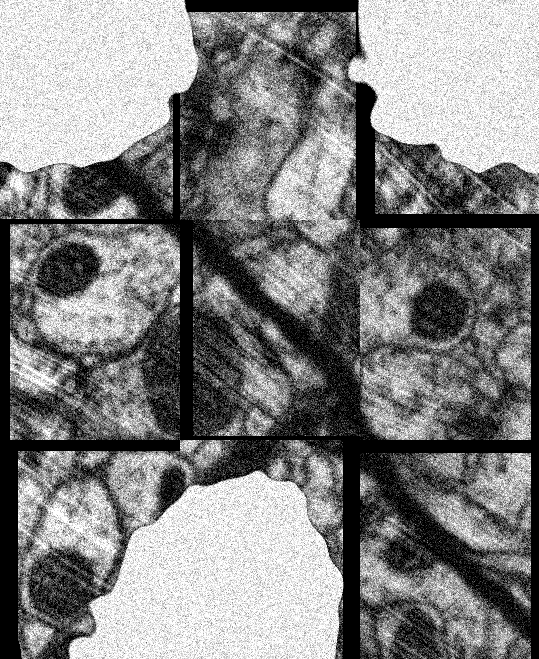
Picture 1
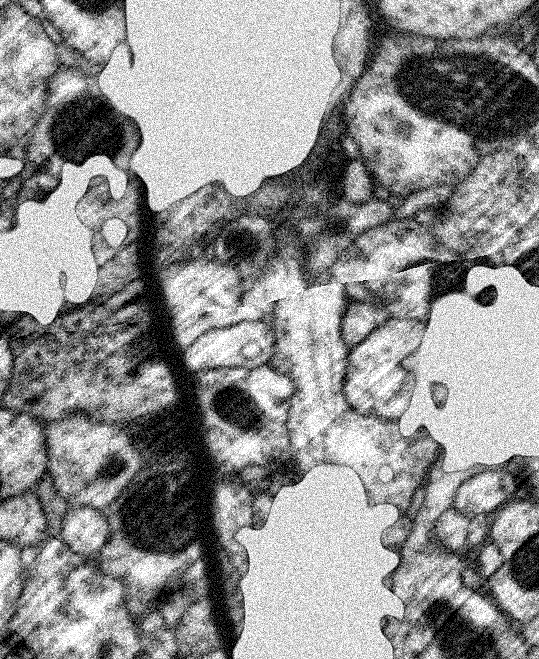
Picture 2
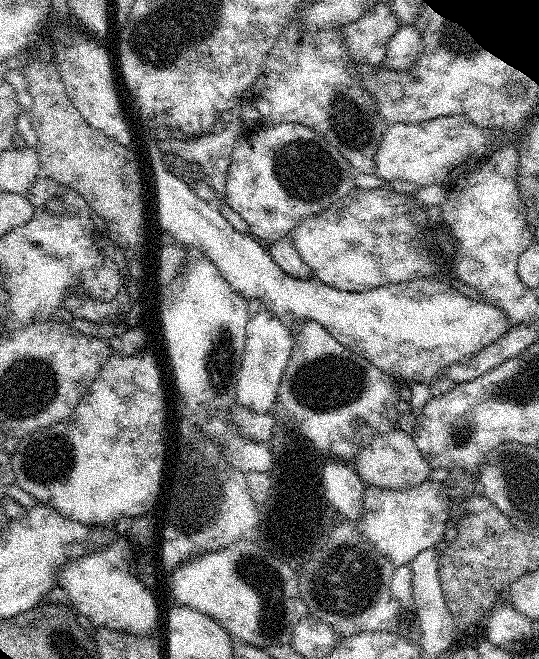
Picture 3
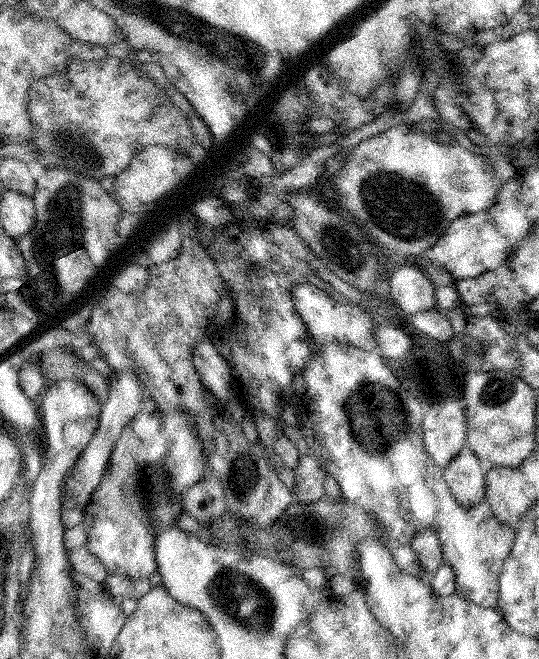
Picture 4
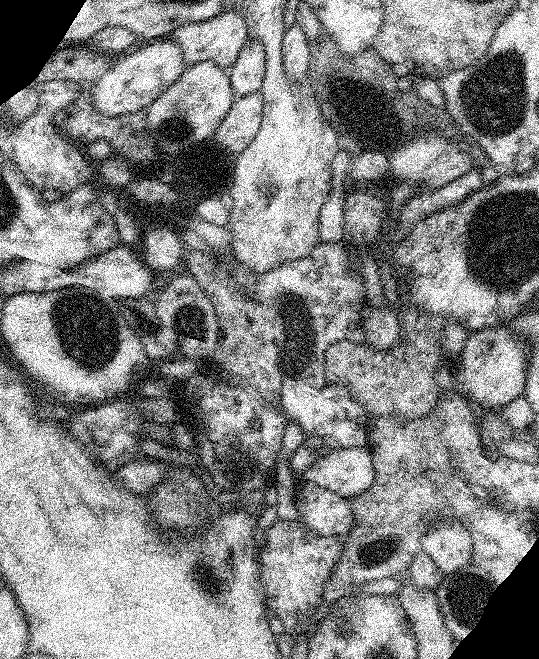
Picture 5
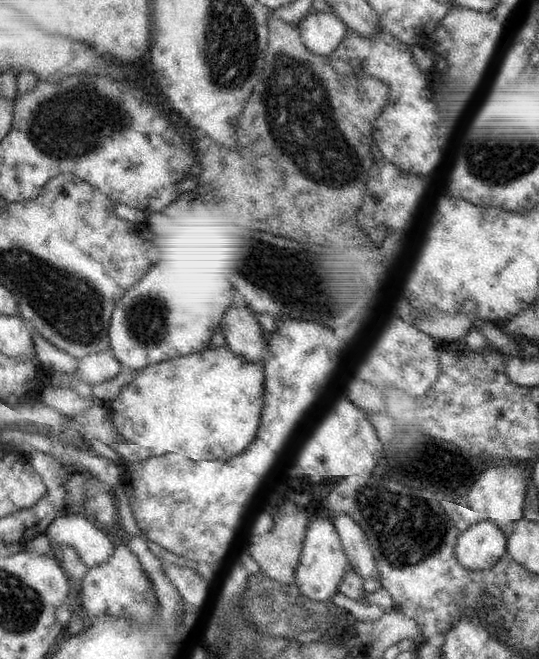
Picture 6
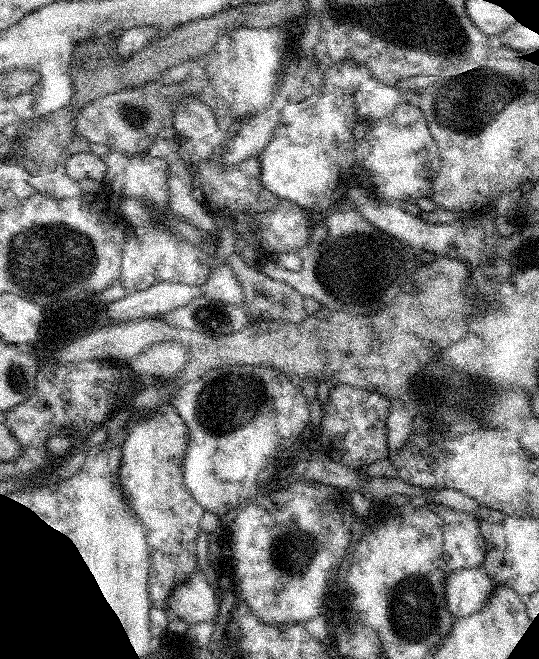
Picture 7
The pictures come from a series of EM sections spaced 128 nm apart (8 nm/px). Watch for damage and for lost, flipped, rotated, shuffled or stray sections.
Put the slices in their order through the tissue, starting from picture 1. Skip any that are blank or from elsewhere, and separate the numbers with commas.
1, 3, 2, 6, 7, 4, 5

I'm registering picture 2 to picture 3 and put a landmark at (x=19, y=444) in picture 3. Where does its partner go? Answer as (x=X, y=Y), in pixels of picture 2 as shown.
(x=42, y=167)

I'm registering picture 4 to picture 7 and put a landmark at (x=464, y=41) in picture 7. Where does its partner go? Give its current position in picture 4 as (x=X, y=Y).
(x=46, y=214)

